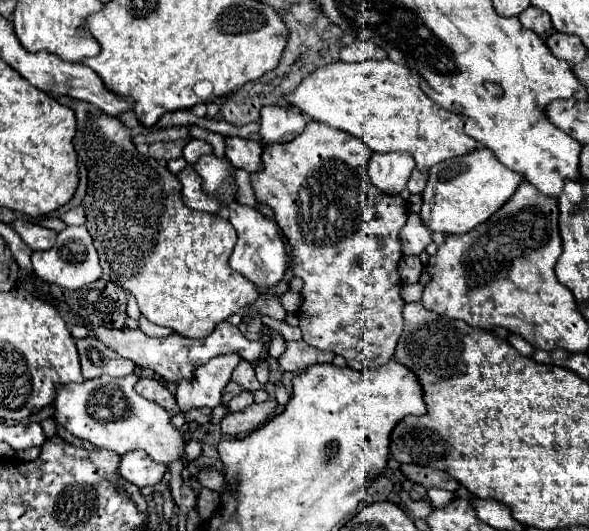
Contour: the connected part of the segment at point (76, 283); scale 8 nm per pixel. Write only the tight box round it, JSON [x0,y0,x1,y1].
[31,227,103,291]

